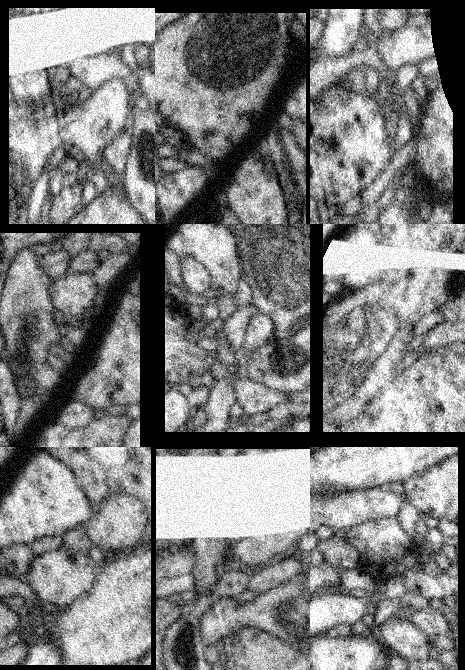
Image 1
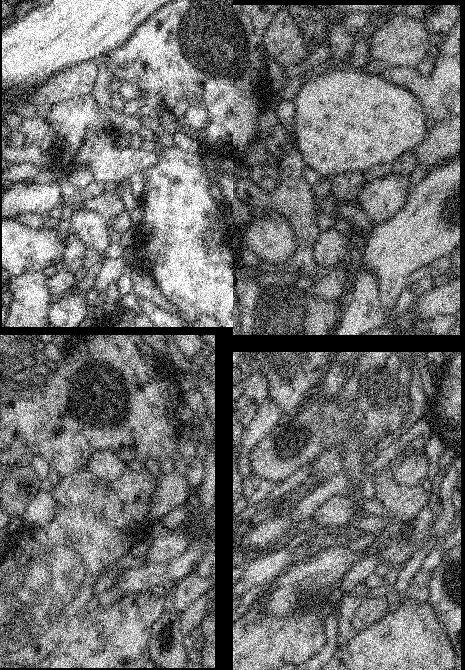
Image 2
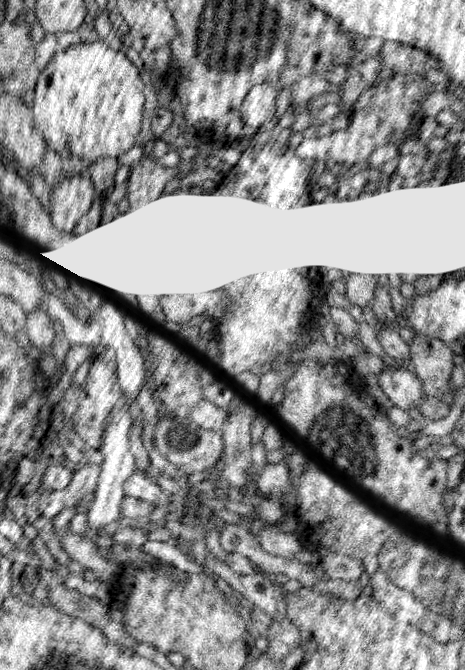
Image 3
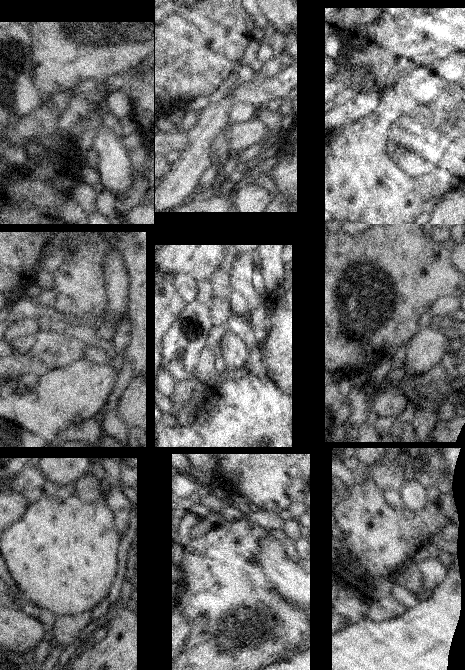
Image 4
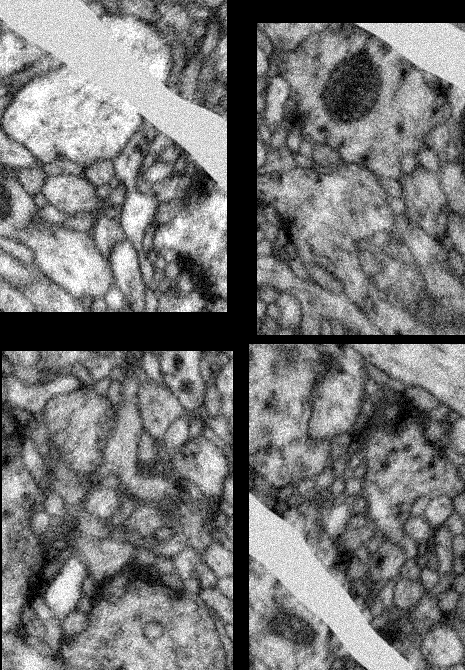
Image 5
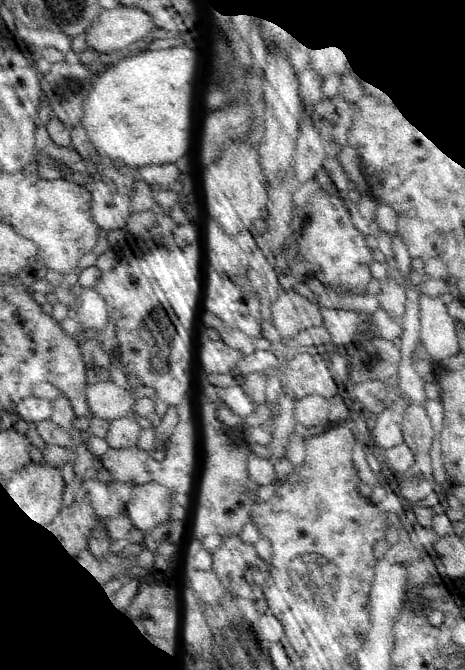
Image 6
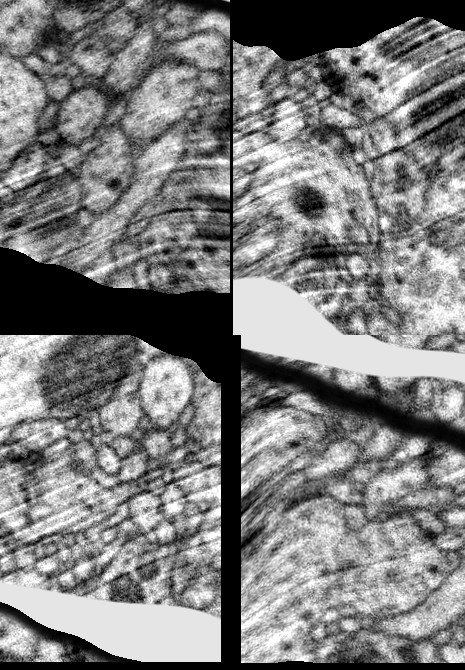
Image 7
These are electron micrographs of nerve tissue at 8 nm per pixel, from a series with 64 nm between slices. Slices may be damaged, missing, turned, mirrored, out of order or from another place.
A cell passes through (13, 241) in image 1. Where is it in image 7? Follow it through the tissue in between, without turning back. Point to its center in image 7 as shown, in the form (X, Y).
(166, 388)

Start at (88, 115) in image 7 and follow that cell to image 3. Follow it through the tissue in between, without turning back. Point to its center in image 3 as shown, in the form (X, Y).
(69, 203)

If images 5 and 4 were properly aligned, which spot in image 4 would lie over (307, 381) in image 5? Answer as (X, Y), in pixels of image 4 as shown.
(266, 606)

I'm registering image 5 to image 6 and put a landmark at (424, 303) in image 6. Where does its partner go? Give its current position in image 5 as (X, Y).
(77, 529)

